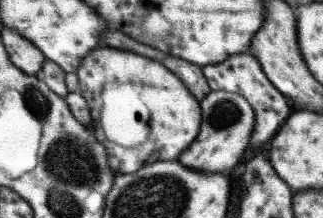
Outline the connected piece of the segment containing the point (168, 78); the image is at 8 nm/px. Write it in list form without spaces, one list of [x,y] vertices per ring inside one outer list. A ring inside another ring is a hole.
[[[103,45],[91,49],[75,73],[78,85],[73,93],[81,93],[90,103],[92,127],[107,147],[111,170],[116,177],[134,173],[157,161],[178,160],[202,129],[201,101],[163,63]]]

